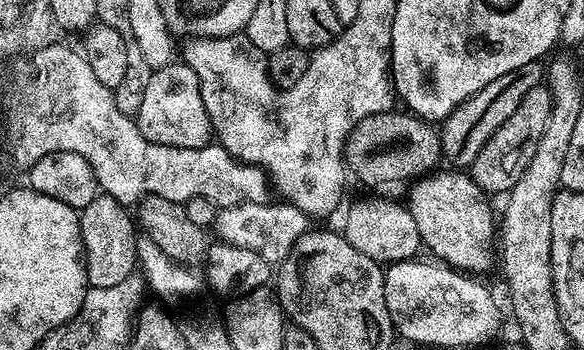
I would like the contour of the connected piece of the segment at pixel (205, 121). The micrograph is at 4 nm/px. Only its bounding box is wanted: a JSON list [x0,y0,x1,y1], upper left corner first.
[135,63,214,151]

